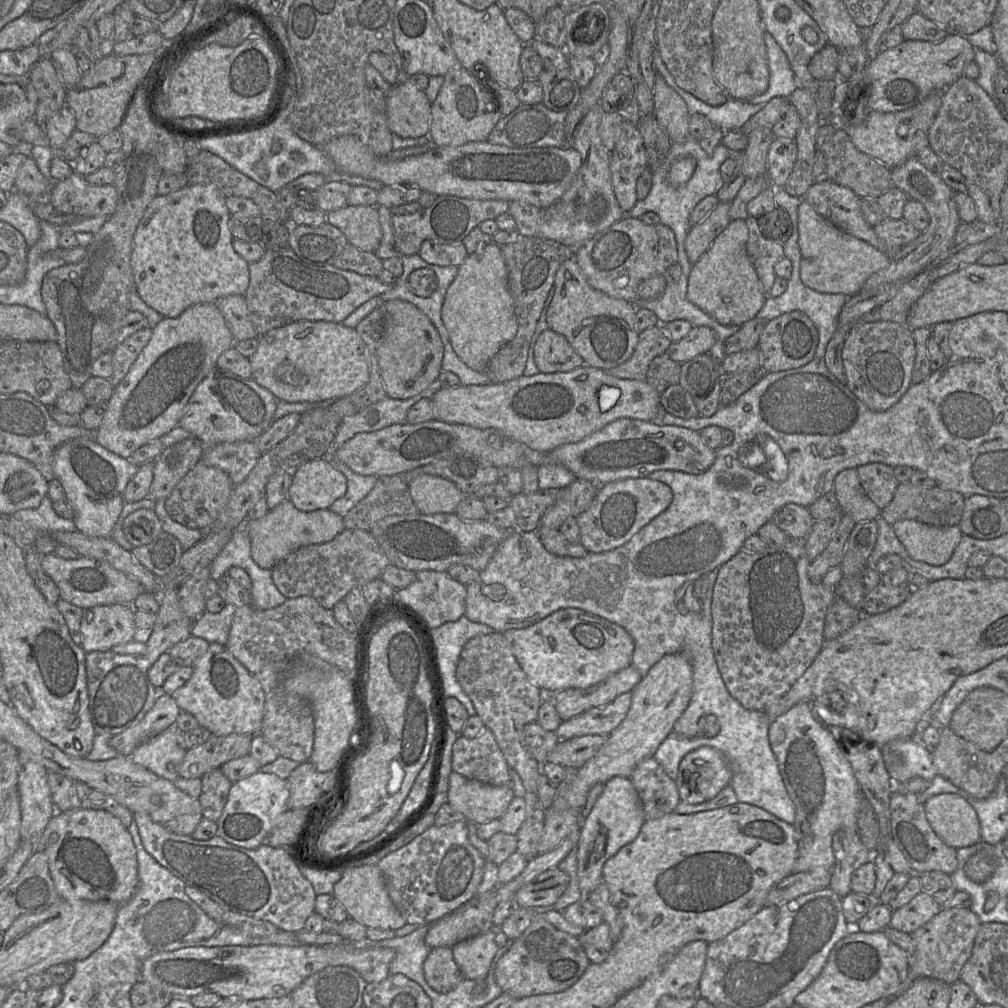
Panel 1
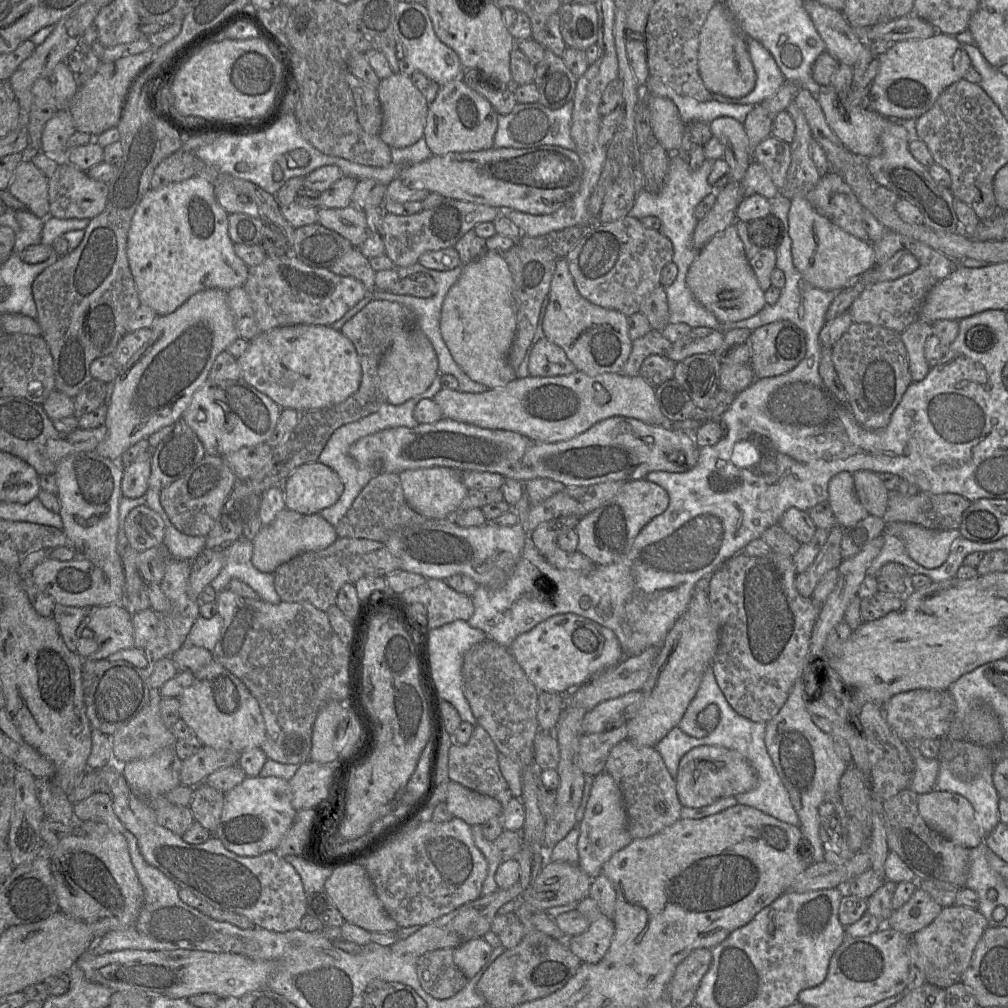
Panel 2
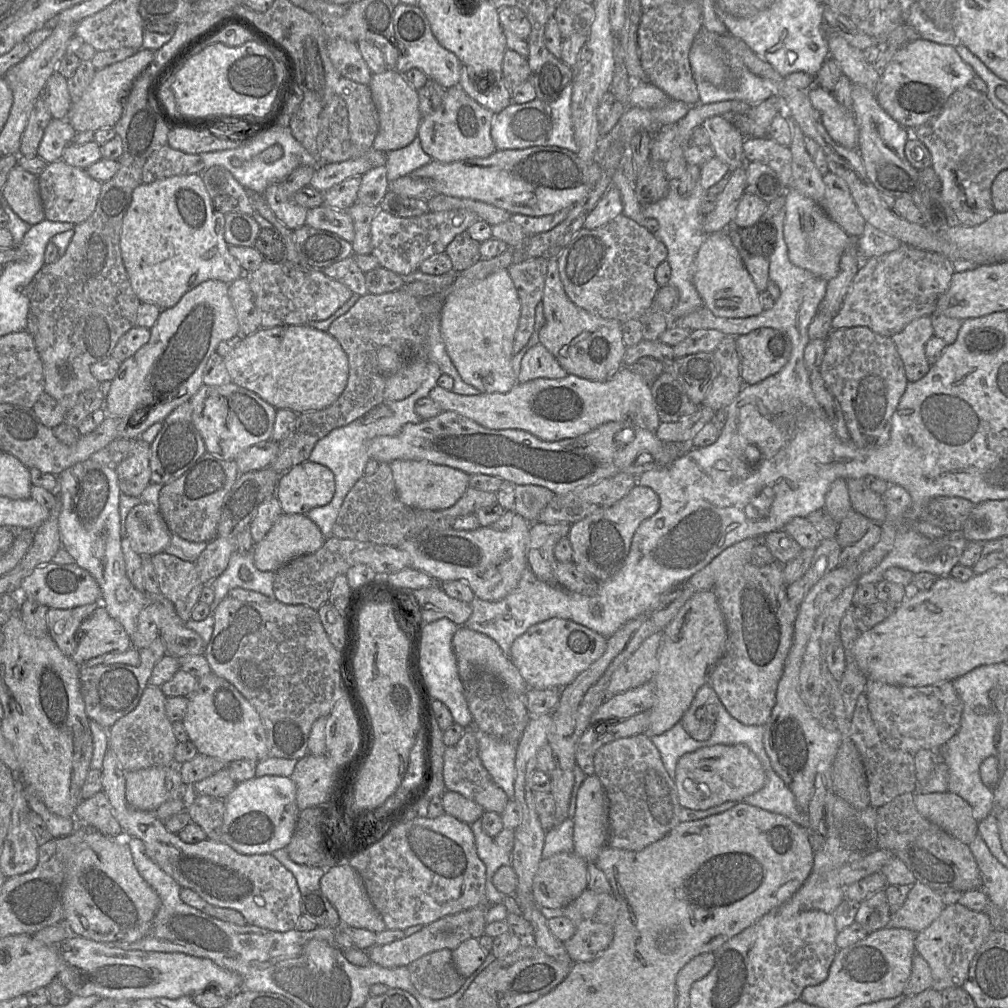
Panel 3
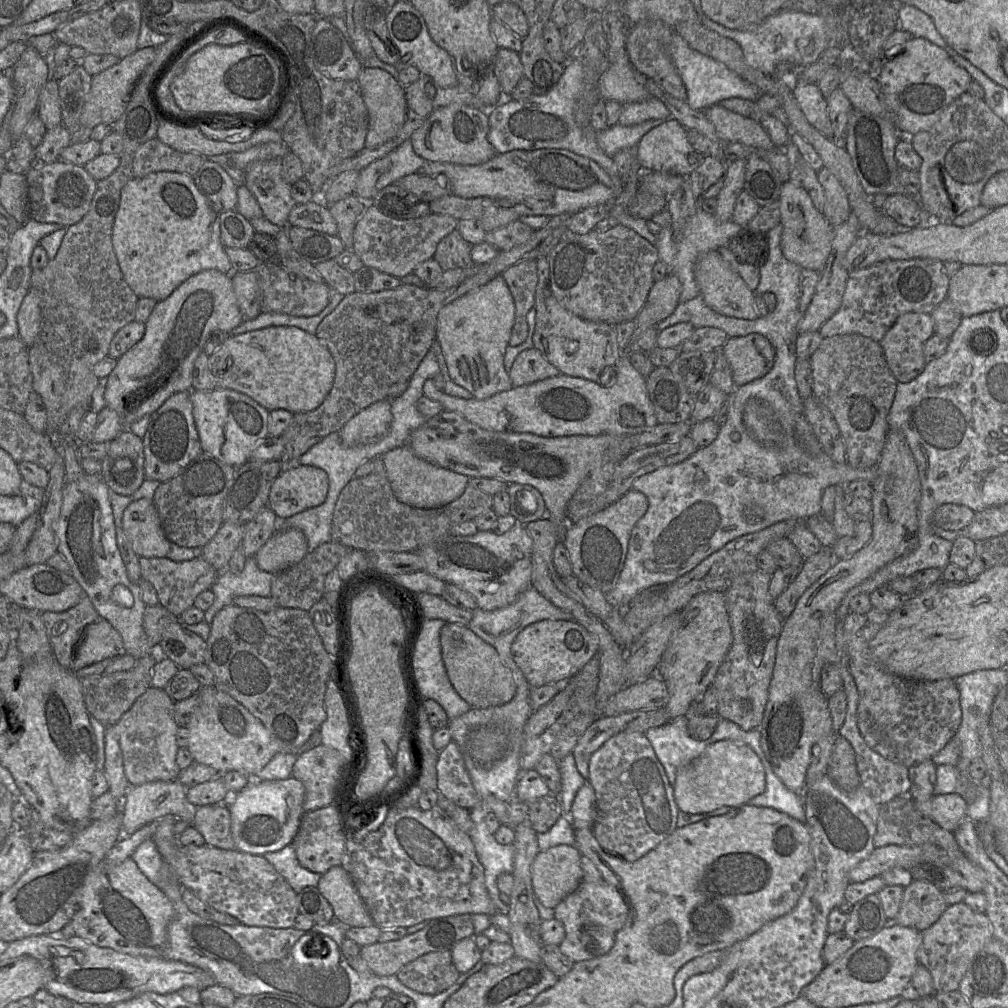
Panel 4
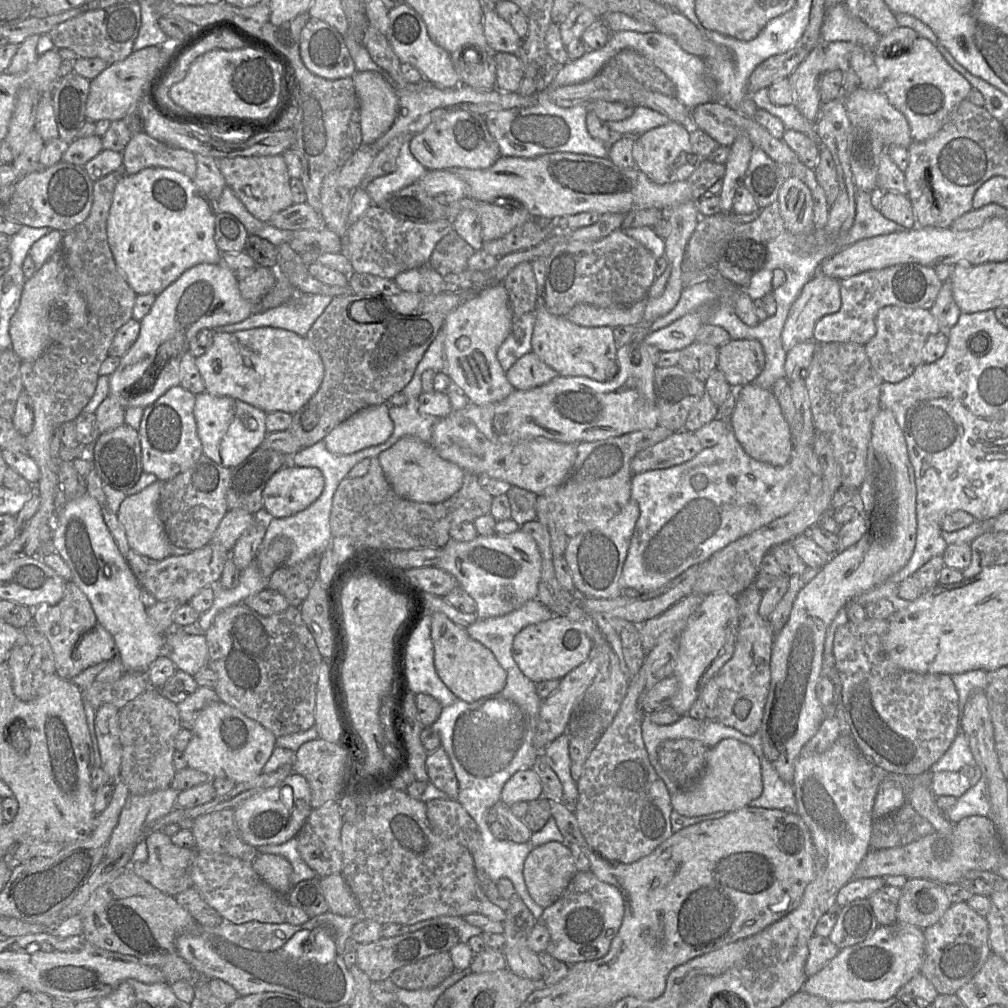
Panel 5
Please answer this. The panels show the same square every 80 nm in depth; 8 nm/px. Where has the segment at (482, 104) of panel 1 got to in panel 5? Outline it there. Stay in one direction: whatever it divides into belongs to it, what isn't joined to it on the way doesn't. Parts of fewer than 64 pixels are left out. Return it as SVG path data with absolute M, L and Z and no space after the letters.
M464 110L448 112L434 119L422 132L411 137L409 147L415 159L428 171L451 168L485 169L500 156L484 116Z

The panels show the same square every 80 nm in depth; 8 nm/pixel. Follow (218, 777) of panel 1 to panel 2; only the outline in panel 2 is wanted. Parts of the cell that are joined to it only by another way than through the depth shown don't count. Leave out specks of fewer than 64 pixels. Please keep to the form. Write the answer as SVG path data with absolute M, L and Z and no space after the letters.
M204 781L194 788L189 805L194 821L201 824L212 835L215 833L222 815L225 794Z

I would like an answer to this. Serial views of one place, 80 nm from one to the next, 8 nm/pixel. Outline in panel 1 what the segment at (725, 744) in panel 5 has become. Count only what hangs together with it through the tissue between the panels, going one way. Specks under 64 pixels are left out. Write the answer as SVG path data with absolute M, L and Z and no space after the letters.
M701 746L681 760L675 781L682 801L701 804L718 795L731 778L725 756L712 747Z

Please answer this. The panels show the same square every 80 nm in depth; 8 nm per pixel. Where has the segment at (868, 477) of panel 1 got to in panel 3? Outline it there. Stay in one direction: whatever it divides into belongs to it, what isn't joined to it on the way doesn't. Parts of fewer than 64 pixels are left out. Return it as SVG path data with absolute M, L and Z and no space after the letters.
M863 478L848 479L847 488L852 510L874 523L882 523L885 520L886 511L882 496L868 488Z

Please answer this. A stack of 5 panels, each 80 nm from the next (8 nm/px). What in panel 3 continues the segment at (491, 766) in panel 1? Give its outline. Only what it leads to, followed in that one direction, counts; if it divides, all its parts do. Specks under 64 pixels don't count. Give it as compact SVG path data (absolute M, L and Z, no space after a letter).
M474 725L471 728L466 728L465 733L456 745L446 748L443 777L447 791L461 794L465 798L479 804L485 812L495 812L502 815L508 804L508 796L493 781L480 759L477 730Z

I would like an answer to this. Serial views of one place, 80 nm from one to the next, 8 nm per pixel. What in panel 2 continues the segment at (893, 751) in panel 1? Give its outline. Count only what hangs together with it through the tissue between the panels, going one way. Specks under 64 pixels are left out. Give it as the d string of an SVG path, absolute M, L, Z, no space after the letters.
M914 740L914 742L906 743L914 762L914 774L909 789L918 795L934 790L940 770L940 762L937 758L929 759L921 754L917 746L920 741Z

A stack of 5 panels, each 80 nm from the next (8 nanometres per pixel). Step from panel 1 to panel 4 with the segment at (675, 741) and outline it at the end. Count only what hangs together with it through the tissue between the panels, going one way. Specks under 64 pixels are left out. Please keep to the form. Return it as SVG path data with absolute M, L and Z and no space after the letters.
M683 715L644 733L673 788L678 770L690 764L705 750L705 744L690 737L689 731L685 730L686 725L688 721Z

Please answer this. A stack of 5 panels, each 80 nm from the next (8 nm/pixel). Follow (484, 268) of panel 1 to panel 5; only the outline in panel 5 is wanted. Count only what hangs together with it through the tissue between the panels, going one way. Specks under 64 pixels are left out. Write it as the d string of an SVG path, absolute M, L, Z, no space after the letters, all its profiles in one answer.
M502 282L485 287L446 316L442 326L445 335L443 371L462 390L469 403L497 402L514 390L496 356L498 348L512 332L512 323L509 296Z

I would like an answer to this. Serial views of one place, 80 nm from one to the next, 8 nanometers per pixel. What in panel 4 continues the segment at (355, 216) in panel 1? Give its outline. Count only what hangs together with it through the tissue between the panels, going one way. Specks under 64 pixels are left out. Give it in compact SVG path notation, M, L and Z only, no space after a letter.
M317 199L296 205L289 213L288 224L290 227L312 229L332 236L338 233L337 223L328 206Z

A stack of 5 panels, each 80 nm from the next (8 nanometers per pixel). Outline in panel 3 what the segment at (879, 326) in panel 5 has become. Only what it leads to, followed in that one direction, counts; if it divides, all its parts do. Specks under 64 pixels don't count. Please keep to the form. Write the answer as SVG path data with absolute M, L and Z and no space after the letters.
M925 316L913 320L891 337L903 362L908 382L916 382L928 373L930 365L925 356L925 345L932 336L932 319Z

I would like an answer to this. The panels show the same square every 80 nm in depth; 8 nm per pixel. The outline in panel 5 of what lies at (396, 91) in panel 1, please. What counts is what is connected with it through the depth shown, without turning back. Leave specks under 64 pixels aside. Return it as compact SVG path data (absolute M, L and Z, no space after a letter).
M356 72L351 78L360 105L362 144L370 145L393 125L399 113L399 98L379 72Z

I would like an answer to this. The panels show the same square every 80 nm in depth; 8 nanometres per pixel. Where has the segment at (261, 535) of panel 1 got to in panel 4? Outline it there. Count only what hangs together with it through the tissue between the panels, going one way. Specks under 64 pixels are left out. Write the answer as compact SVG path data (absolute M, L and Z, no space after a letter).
M297 528L276 531L255 555L258 567L279 573L300 562L309 552L305 534Z

